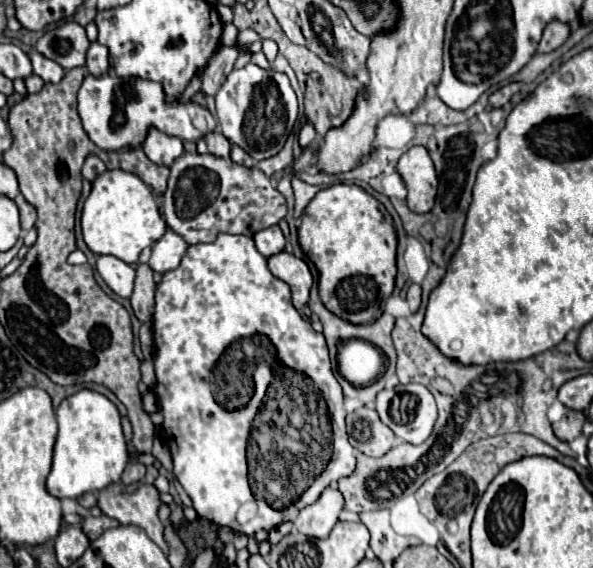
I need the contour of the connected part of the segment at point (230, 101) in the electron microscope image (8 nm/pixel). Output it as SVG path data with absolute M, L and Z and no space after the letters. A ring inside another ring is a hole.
M255 64L233 70L215 94L215 102L223 136L241 146L257 162L281 152L297 120L297 96L289 84L289 78L281 72L263 70Z

